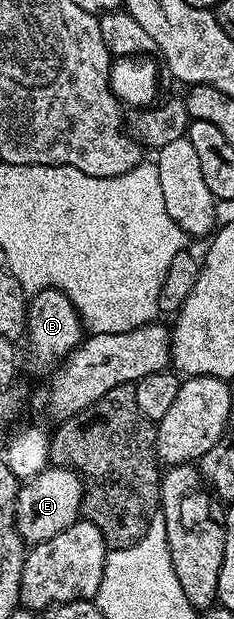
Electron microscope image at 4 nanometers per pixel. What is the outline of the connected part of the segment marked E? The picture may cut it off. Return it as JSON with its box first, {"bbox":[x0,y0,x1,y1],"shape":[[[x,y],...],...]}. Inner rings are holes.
{"bbox":[16,466,84,545],"shape":[[[49,466],[16,489],[16,529],[25,545],[41,544],[81,519],[84,481],[72,468]]]}

